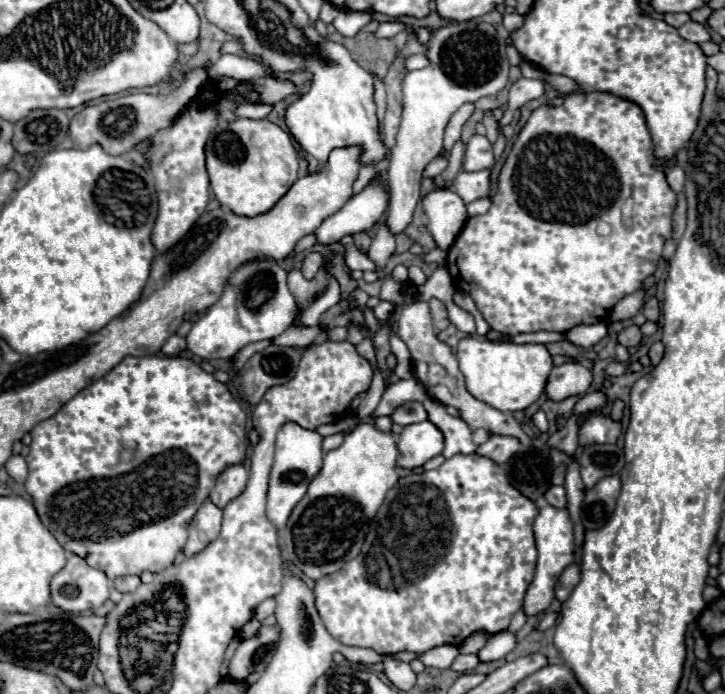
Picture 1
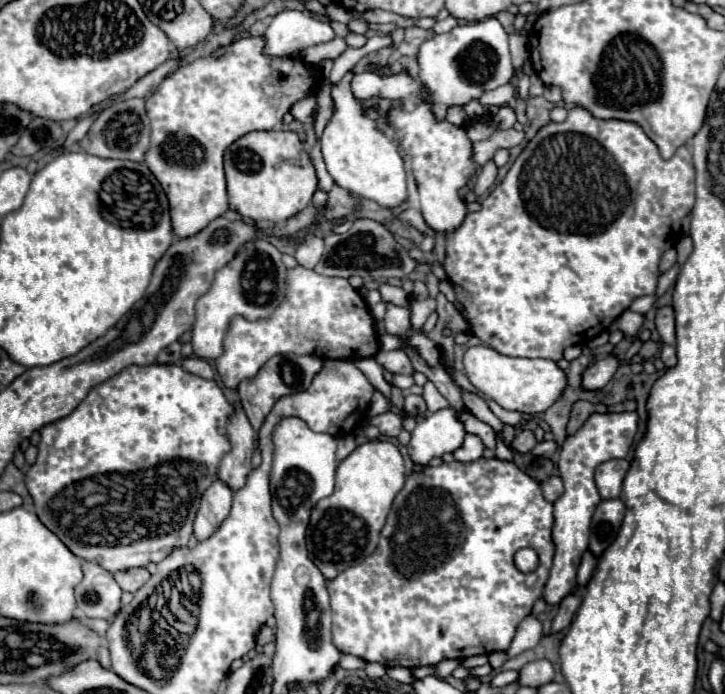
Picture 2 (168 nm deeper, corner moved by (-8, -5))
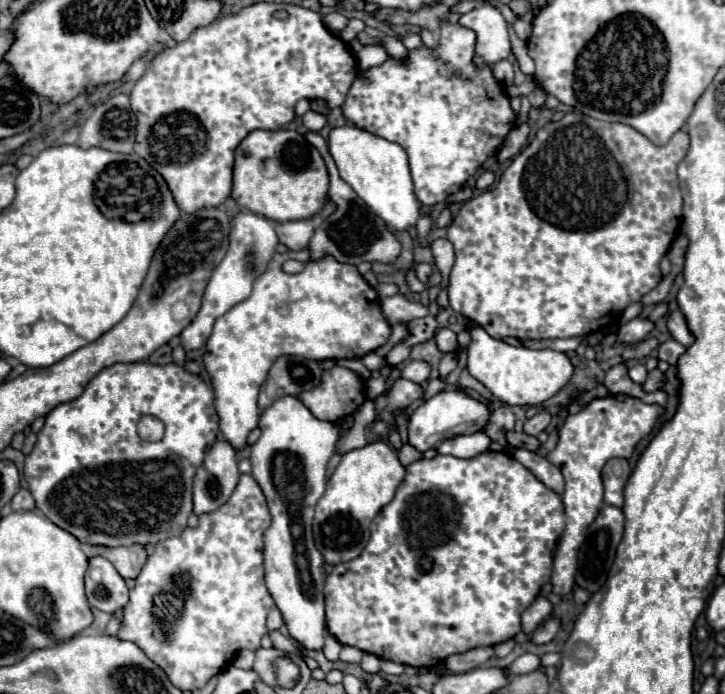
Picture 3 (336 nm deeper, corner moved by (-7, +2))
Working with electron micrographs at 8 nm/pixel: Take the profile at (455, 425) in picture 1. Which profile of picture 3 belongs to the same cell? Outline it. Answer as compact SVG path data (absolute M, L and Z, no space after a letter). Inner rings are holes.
M479 430L477 434L467 434L467 436L461 436L461 438L451 438L449 442L443 442L437 452L439 454L451 454L455 458L473 458L481 452L487 452L491 440L489 436Z

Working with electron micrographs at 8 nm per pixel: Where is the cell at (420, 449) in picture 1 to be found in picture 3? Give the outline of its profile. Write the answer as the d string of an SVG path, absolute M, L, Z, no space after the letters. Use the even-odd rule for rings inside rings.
M439 392L413 410L409 418L409 444L419 452L425 452L429 448L437 448L447 438L483 430L487 422L489 422L489 410L485 404L465 396L463 392Z

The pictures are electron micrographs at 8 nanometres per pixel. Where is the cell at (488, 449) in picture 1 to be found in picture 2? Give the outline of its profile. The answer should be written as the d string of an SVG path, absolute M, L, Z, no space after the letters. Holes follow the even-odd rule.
M520 431L516 437L514 437L514 441L512 441L512 447L516 449L516 451L520 451L520 453L528 453L534 445L536 445L538 441L536 441L536 437L534 437L534 433L532 431Z

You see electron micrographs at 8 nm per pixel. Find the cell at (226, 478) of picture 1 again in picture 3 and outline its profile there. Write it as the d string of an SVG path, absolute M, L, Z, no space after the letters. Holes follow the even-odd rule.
M307 250L275 254L275 258L269 264L269 270L261 278L257 278L257 282L253 284L253 294L247 300L235 304L221 318L217 318L213 326L213 334L209 336L205 346L203 362L215 390L215 406L217 406L223 440L229 442L235 450L243 450L247 446L247 436L259 422L259 408L257 408L259 386L265 382L267 372L277 356L291 354L291 356L303 356L309 360L361 358L367 352L373 352L379 346L383 346L389 334L391 334L391 326L383 318L379 296L371 286L367 290L367 282L357 272L355 266L339 264L333 258L311 262ZM291 258L305 262L305 270L299 274L285 274L281 266L285 260L291 260Z

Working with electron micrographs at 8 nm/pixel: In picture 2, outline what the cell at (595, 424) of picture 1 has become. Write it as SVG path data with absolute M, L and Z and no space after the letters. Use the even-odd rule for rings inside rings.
M624 411L624 413L592 413L588 421L574 433L566 435L564 443L560 445L560 477L564 481L564 495L554 503L554 529L552 539L556 545L554 565L550 569L550 579L544 587L544 599L550 605L558 605L574 587L576 587L576 571L580 559L588 547L590 535L590 521L594 515L596 505L602 501L600 493L594 483L594 469L610 459L624 459L632 447L632 441L638 433L638 413Z

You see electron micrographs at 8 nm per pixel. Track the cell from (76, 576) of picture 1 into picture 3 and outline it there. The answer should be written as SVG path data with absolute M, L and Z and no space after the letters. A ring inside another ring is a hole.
M101 556L89 558L89 568L85 574L85 594L93 608L109 614L121 610L129 600L125 580L119 576L115 566Z

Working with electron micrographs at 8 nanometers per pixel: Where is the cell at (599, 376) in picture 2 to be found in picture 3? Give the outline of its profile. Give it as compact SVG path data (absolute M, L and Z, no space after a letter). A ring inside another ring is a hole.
M633 318L631 322L623 324L617 330L617 344L635 344L635 342L643 340L651 332L651 328L653 328L653 324L649 320Z

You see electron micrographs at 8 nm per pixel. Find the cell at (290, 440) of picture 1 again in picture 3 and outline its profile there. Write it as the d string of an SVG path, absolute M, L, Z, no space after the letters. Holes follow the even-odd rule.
M283 396L275 400L265 414L259 418L261 436L251 446L251 474L261 486L269 512L273 516L273 524L265 532L265 582L267 590L275 600L275 606L281 610L283 622L289 630L289 636L301 644L305 650L323 650L325 646L325 608L323 608L323 584L325 584L325 570L323 570L323 556L313 544L311 536L311 520L313 508L317 500L323 496L327 486L327 462L335 452L335 444L339 440L339 426L333 422L317 420L301 400L295 396Z

